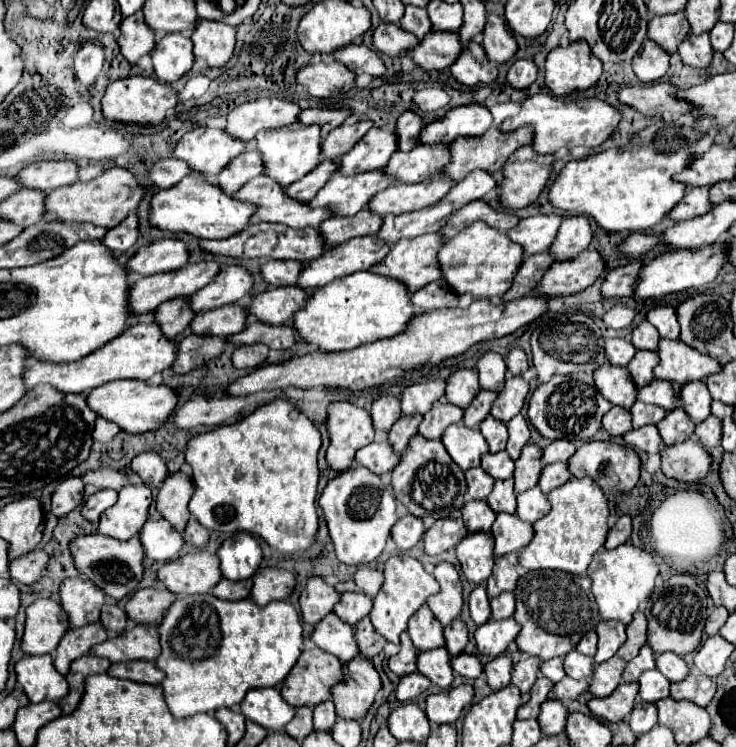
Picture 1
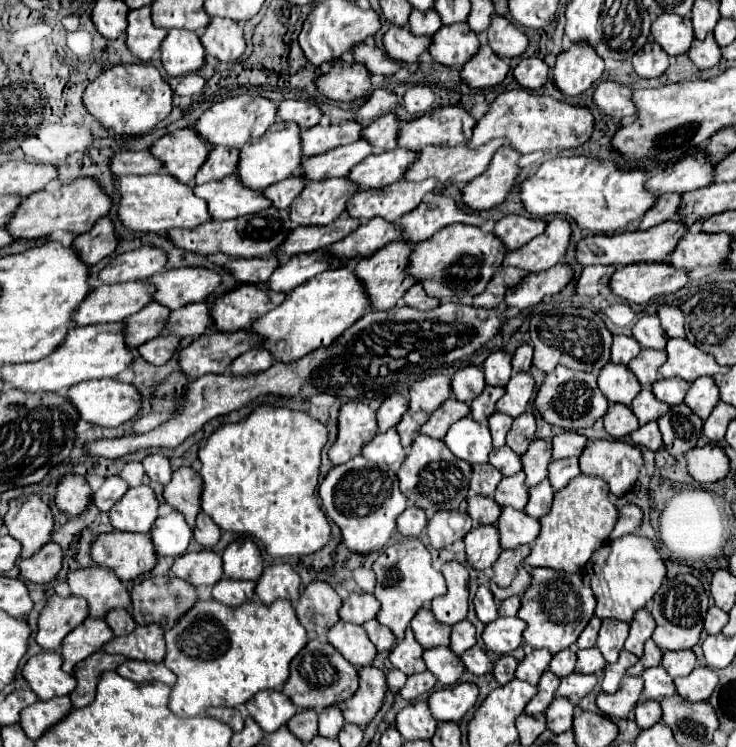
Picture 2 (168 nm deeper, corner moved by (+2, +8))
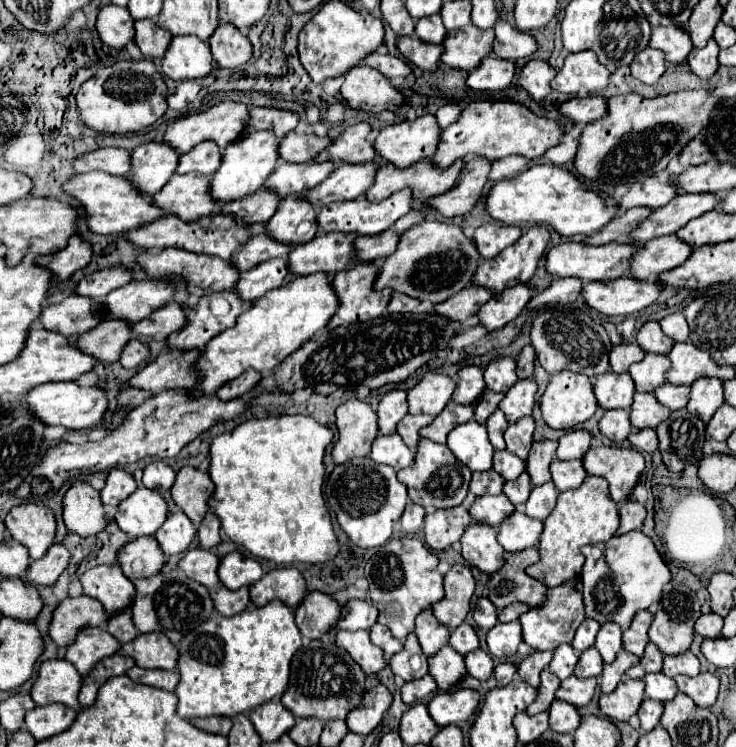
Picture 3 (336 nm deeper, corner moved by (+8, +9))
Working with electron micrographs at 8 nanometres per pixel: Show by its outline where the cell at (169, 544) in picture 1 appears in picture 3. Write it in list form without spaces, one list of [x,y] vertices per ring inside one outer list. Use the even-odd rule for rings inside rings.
[[[183,511],[171,513],[155,535],[165,555],[187,551],[195,537],[197,537],[197,527],[193,525],[193,521],[189,521],[189,517]]]

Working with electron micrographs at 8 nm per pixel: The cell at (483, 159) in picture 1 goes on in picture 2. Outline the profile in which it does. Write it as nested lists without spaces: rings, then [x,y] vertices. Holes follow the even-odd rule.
[[[491,140],[475,150],[469,150],[467,144],[463,146],[425,146],[423,150],[419,150],[419,158],[415,164],[409,166],[405,178],[407,180],[413,180],[413,182],[419,182],[419,180],[425,180],[425,178],[437,178],[441,184],[445,182],[453,182],[453,184],[461,184],[461,182],[469,182],[473,178],[477,178],[479,174],[483,174],[495,154],[497,148],[501,148],[503,144],[507,144],[507,140]]]

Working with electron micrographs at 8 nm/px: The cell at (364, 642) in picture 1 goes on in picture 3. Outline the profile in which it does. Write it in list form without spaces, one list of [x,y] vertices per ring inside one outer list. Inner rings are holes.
[[[373,625],[373,629],[371,629],[371,641],[373,641],[373,645],[377,645],[377,647],[381,647],[389,657],[391,655],[395,655],[395,653],[399,653],[401,649],[403,649],[403,641],[397,641],[391,633],[389,633],[389,629],[385,629],[383,625]]]

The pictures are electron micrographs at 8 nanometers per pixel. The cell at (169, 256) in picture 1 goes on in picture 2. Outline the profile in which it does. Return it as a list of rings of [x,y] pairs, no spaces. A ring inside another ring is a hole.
[[[141,246],[137,250],[129,250],[111,260],[101,272],[99,280],[103,284],[119,284],[129,280],[145,280],[161,270],[167,264],[167,254],[157,246]]]

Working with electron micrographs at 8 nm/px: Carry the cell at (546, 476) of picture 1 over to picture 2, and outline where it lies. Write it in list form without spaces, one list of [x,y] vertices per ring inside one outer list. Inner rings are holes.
[[[563,458],[563,460],[553,460],[549,466],[549,482],[553,486],[553,490],[561,490],[563,486],[569,484],[571,478],[579,476],[579,462],[577,458]]]

